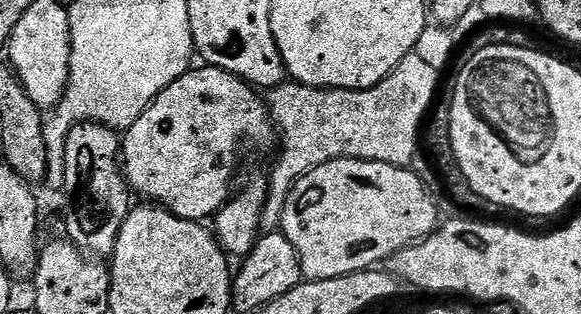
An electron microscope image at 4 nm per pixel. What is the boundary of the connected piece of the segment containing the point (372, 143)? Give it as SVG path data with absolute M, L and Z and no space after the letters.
M416 53L409 54L394 71L380 84L367 90L321 90L315 86L305 86L293 80L287 80L274 87L268 94L268 109L277 133L282 138L282 155L270 172L268 181L270 192L264 204L264 212L260 216L260 231L262 234L275 233L282 225L282 213L290 190L312 168L325 162L341 158L355 158L369 162L383 162L393 166L409 167L410 161L420 150L420 135L424 123L434 105L434 96L440 85L439 71L434 70L427 61L423 61Z

